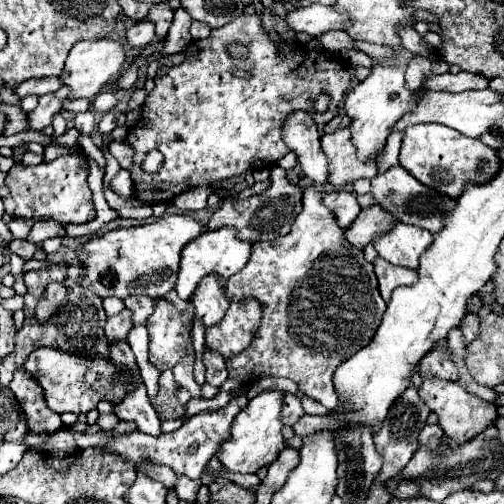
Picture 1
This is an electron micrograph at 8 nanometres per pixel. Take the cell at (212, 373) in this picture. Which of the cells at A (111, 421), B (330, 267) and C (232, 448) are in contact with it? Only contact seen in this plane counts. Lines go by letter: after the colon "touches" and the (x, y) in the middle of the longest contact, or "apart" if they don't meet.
A: apart
B: touches (227, 368)
C: apart

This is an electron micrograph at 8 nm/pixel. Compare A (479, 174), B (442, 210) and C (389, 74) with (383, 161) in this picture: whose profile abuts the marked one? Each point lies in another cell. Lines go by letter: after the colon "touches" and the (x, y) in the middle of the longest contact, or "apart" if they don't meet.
A: touches (401, 147)
B: touches (388, 168)
C: touches (386, 140)

